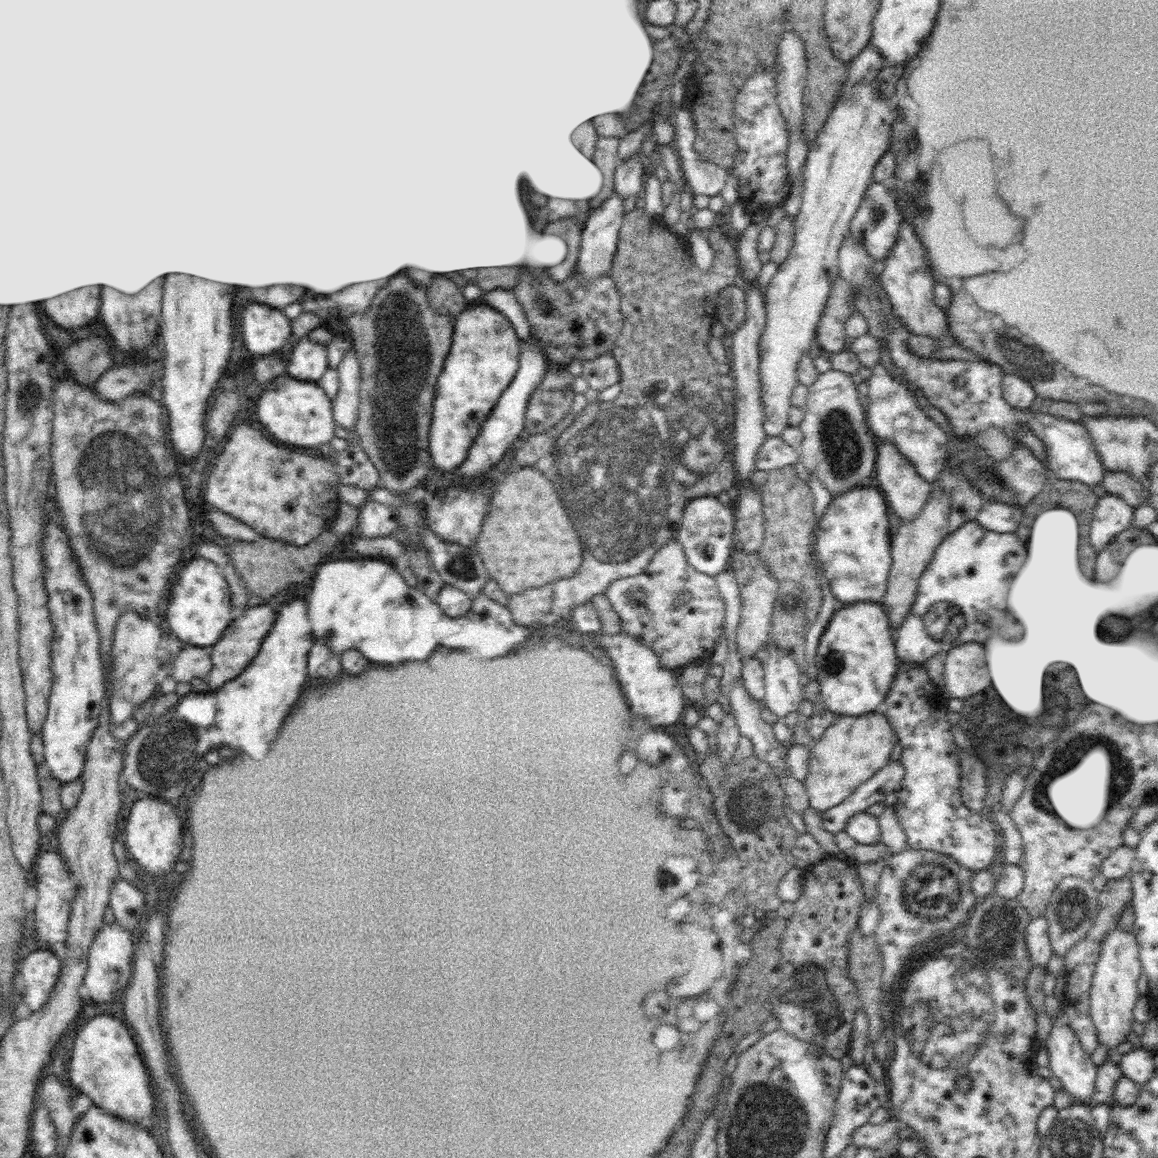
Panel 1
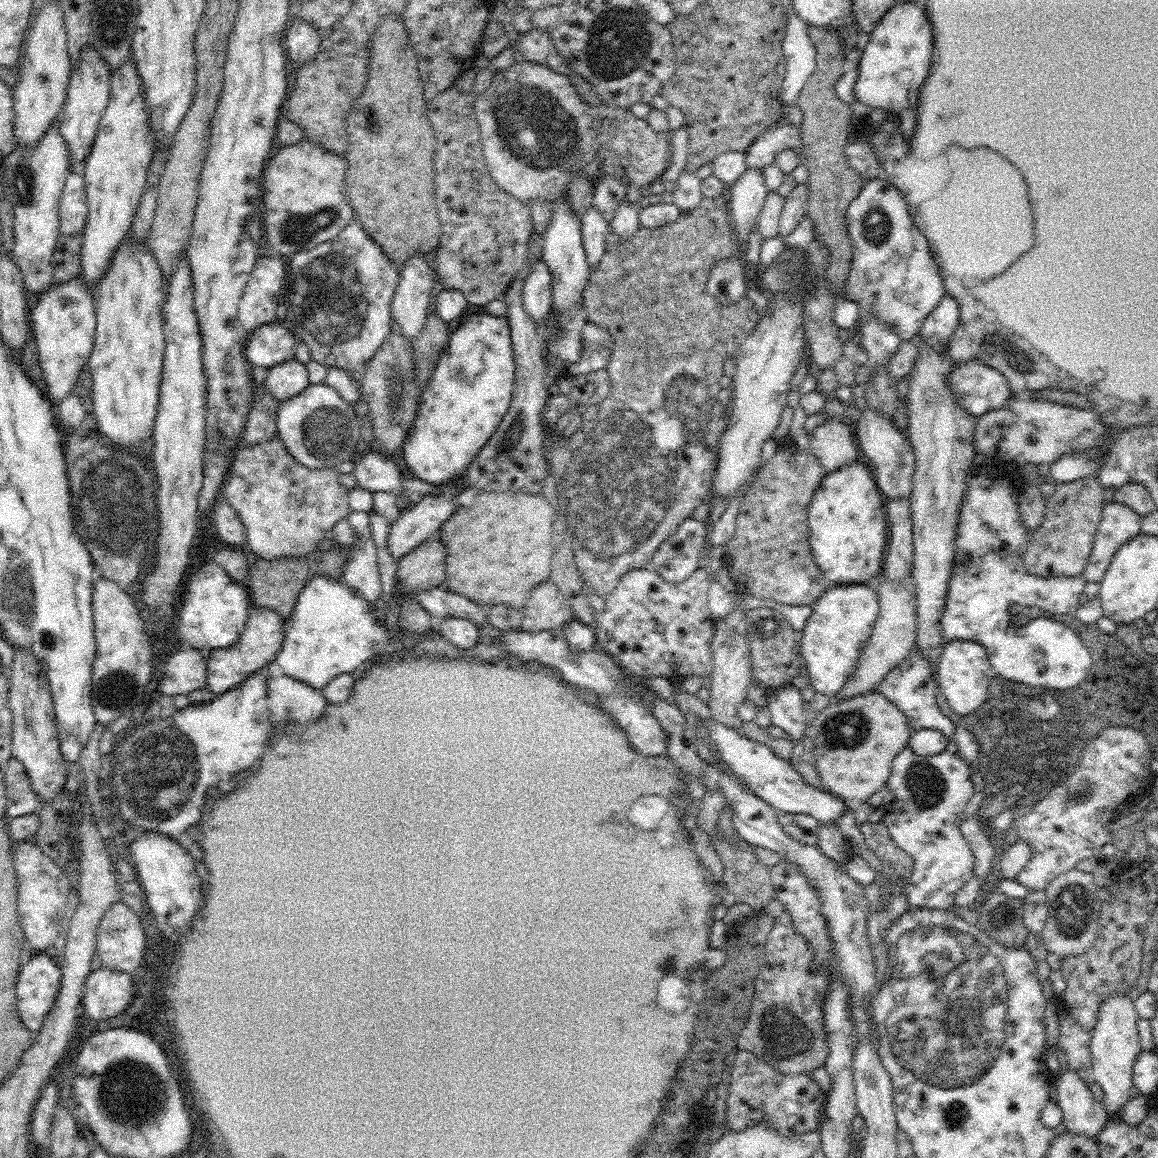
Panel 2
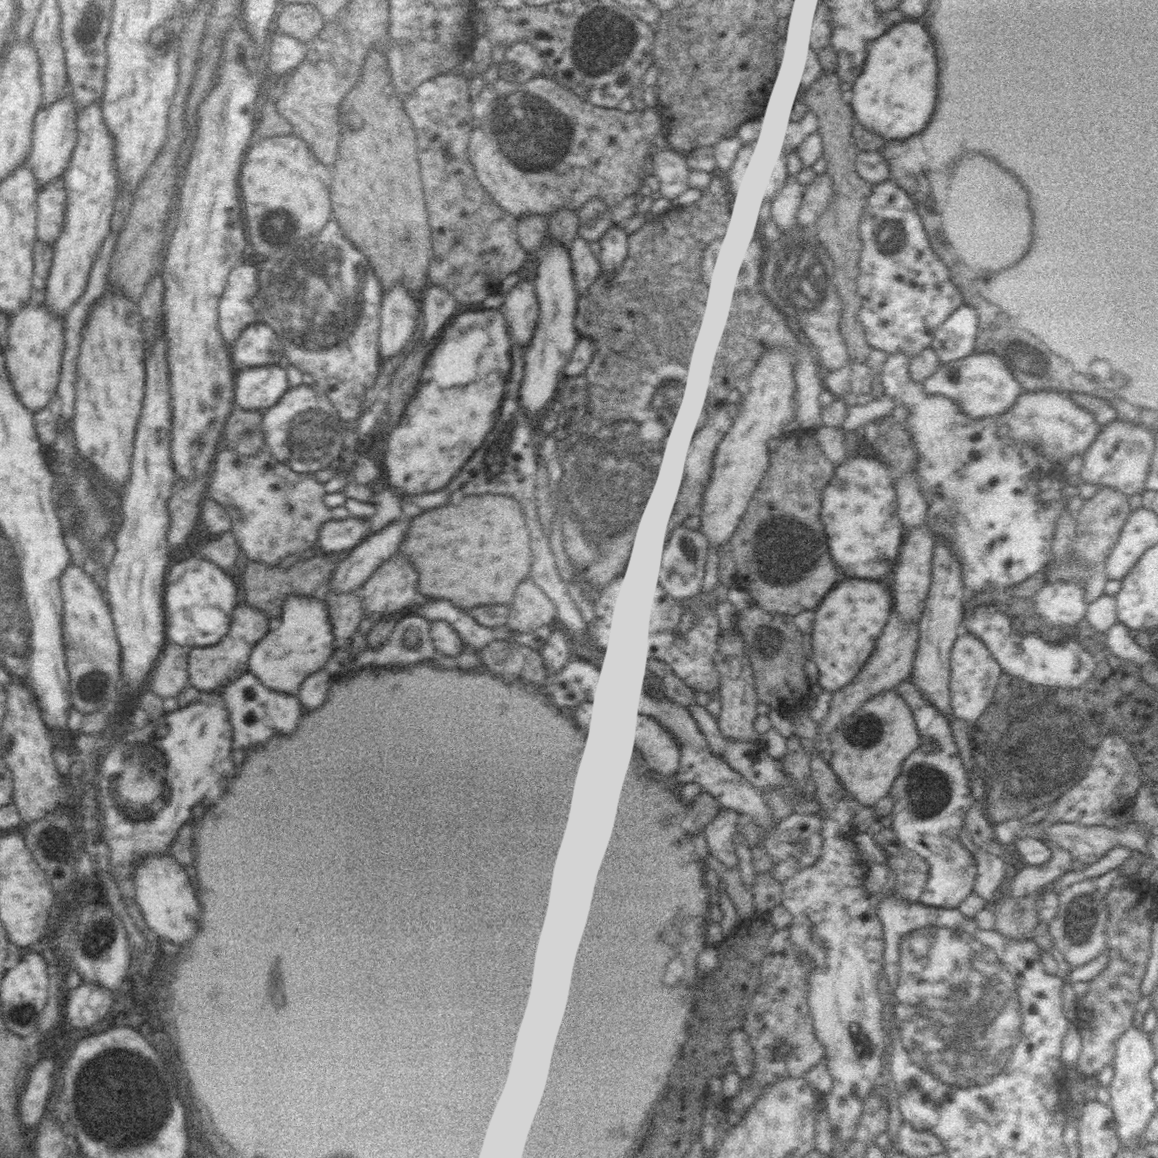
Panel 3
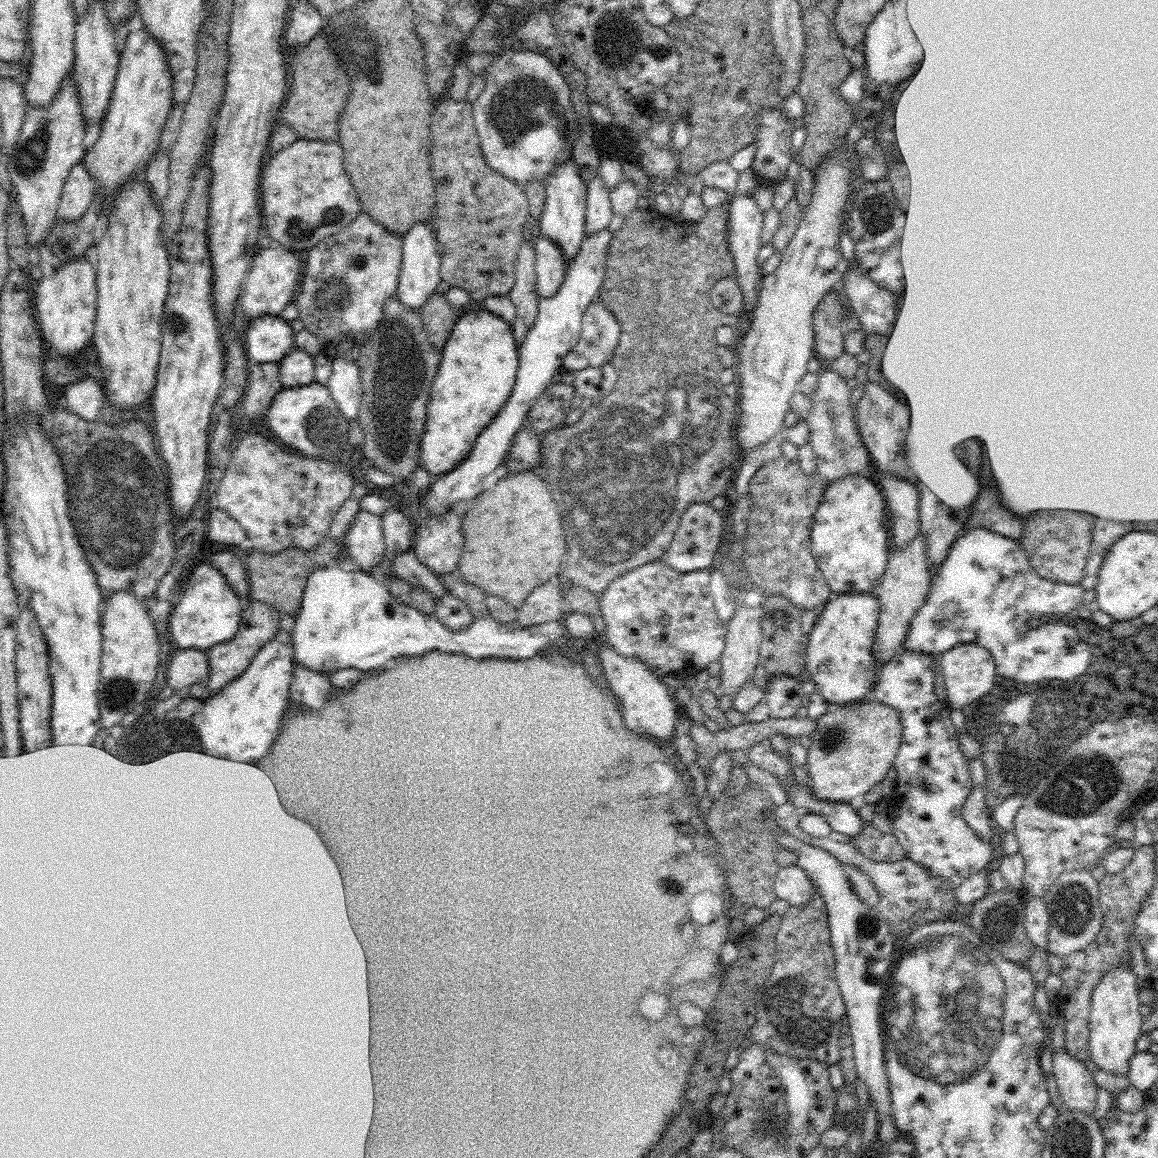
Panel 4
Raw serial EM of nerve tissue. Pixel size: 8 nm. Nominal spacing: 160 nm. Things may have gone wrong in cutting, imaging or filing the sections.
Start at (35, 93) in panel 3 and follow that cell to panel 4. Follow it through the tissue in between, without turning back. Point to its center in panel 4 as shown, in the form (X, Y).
(53, 13)

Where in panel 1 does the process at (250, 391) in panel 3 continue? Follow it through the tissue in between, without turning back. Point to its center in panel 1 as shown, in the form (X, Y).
(309, 362)

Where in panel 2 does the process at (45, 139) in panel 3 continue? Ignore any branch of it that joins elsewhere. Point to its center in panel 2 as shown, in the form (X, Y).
(89, 90)

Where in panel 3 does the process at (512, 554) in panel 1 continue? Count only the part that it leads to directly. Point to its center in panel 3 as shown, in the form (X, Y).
(493, 546)

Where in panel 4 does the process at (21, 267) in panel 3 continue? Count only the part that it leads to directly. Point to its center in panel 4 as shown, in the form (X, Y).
(52, 144)

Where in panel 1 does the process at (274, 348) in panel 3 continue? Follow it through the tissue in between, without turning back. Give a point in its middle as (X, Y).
(266, 329)

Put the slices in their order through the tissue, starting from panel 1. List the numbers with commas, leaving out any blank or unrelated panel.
1, 4, 2, 3

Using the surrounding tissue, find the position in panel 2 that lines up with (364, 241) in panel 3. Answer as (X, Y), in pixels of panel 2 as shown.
(380, 245)

